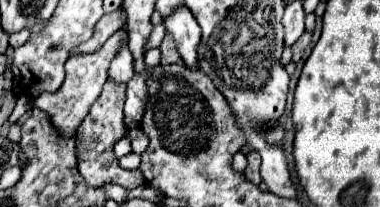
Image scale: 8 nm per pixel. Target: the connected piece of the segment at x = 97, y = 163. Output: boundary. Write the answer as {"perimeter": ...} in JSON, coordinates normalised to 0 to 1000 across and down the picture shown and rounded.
{"perimeter":[[[292,391],[276,401],[261,478],[245,498],[234,556],[218,575],[218,594],[203,623],[203,778],[208,778],[208,836],[218,845],[224,884],[239,903],[261,903],[271,884],[303,874],[308,894],[329,913],[350,913],[361,894],[382,884],[382,855],[366,816],[339,826],[318,816],[308,787],[308,758],[297,739],[297,700],[329,662],[329,585],[324,585],[324,488],[329,488],[329,411],[303,411]]]}

